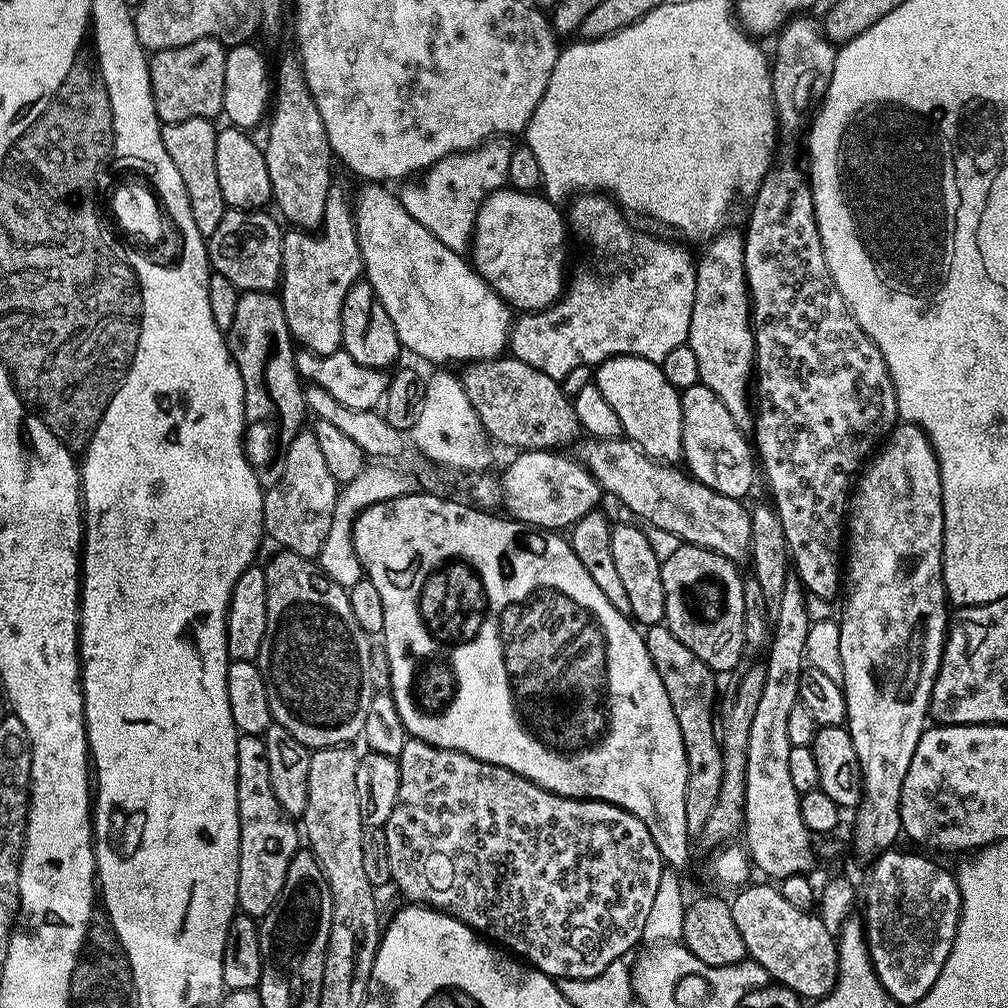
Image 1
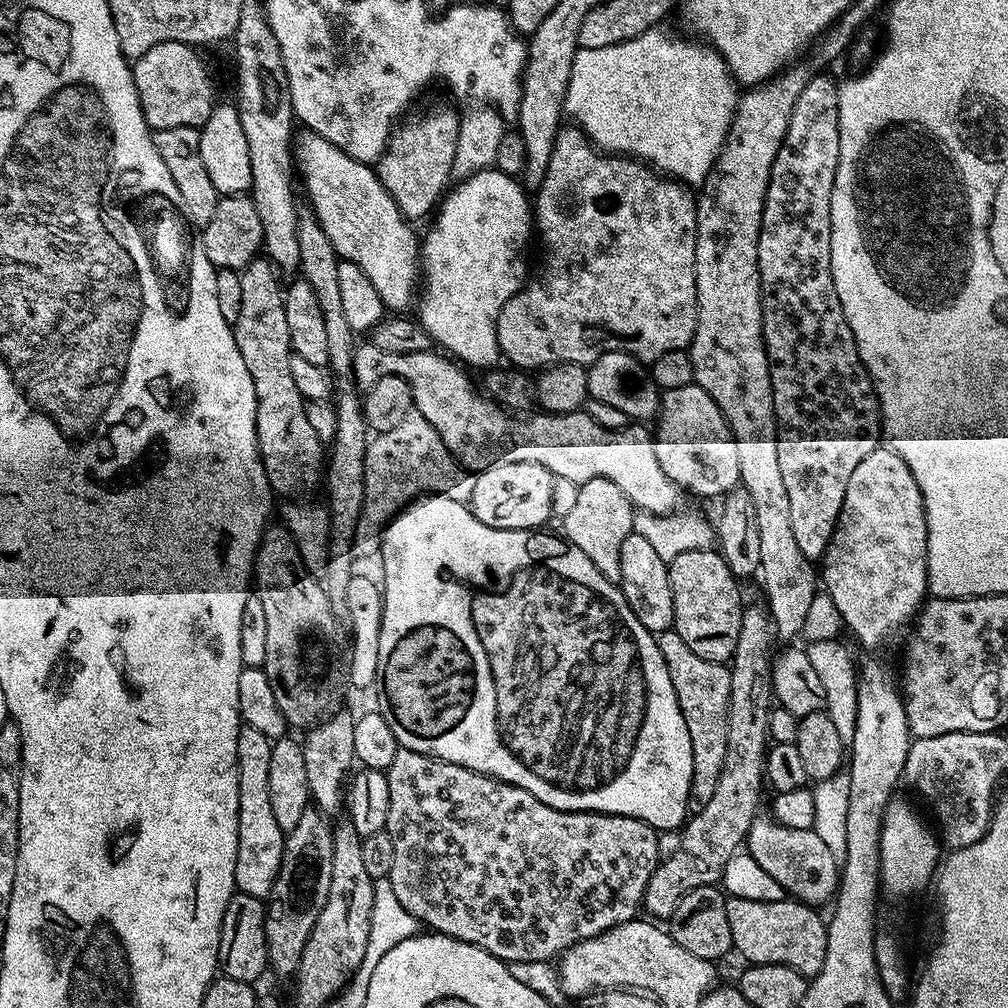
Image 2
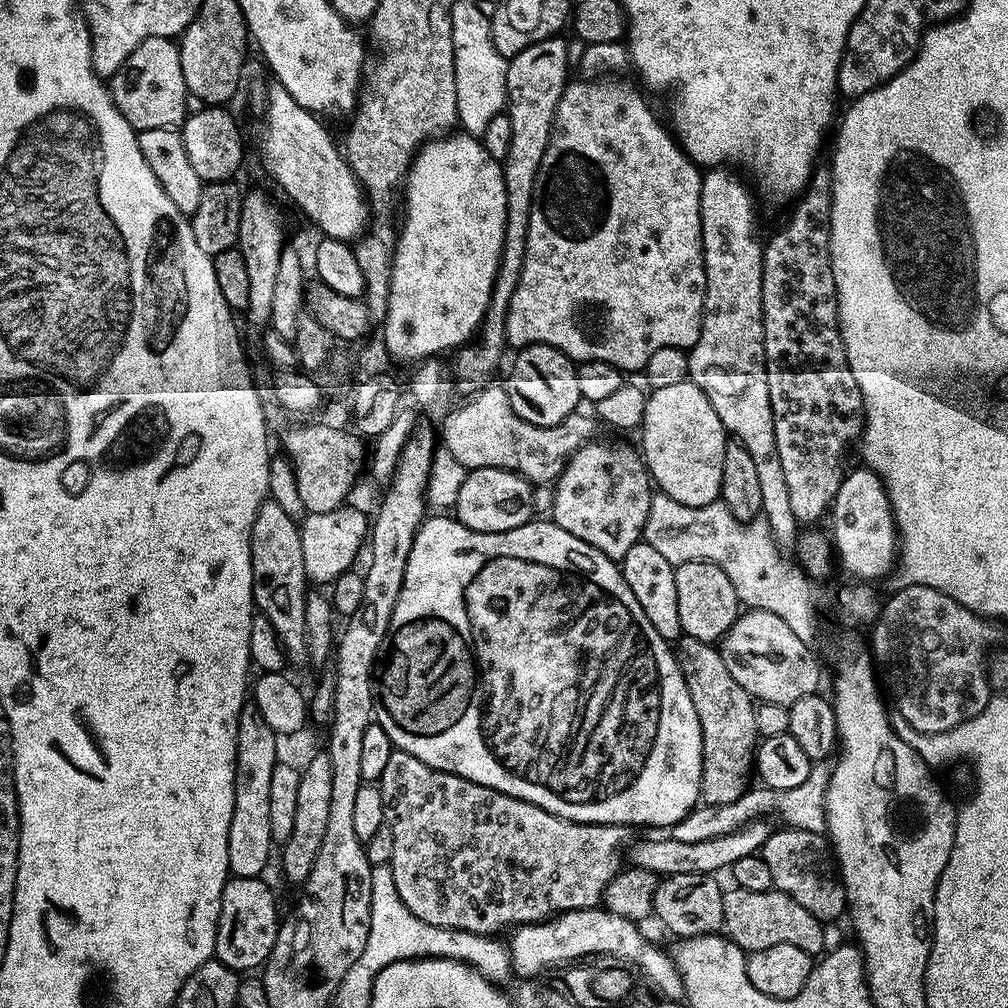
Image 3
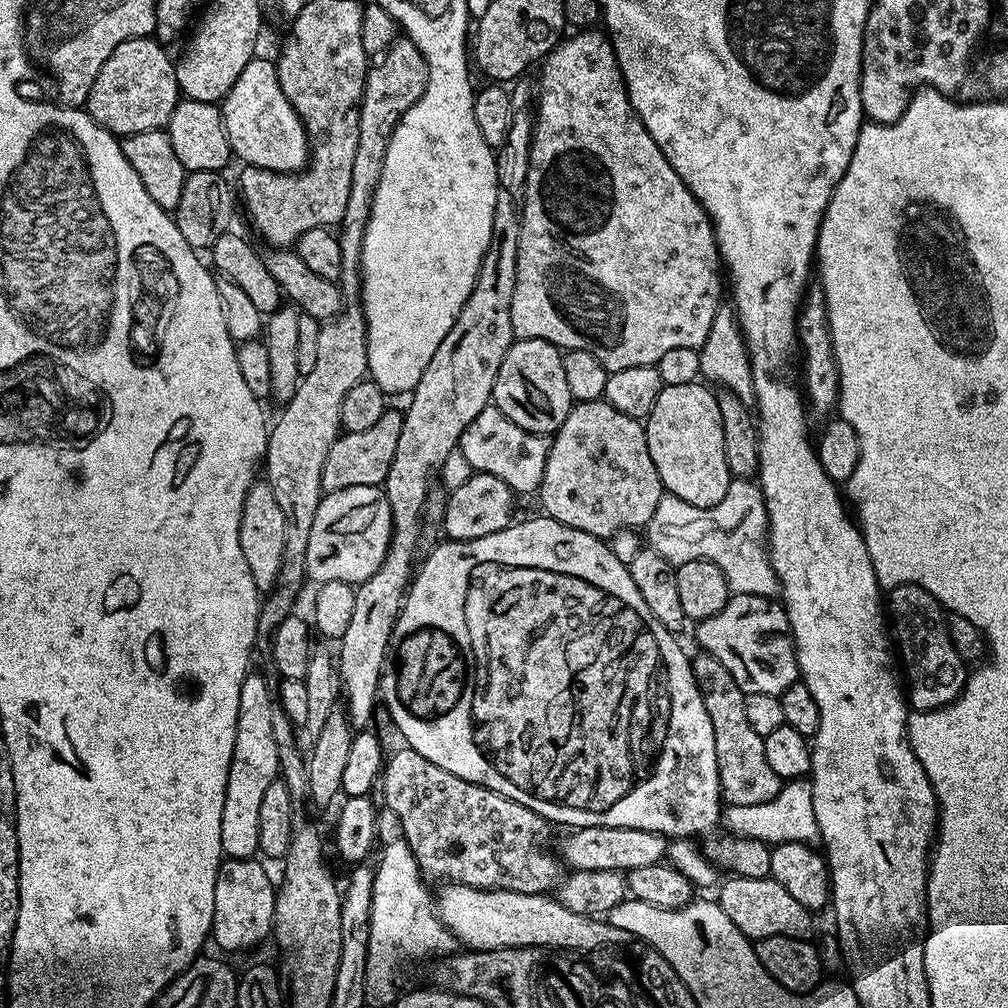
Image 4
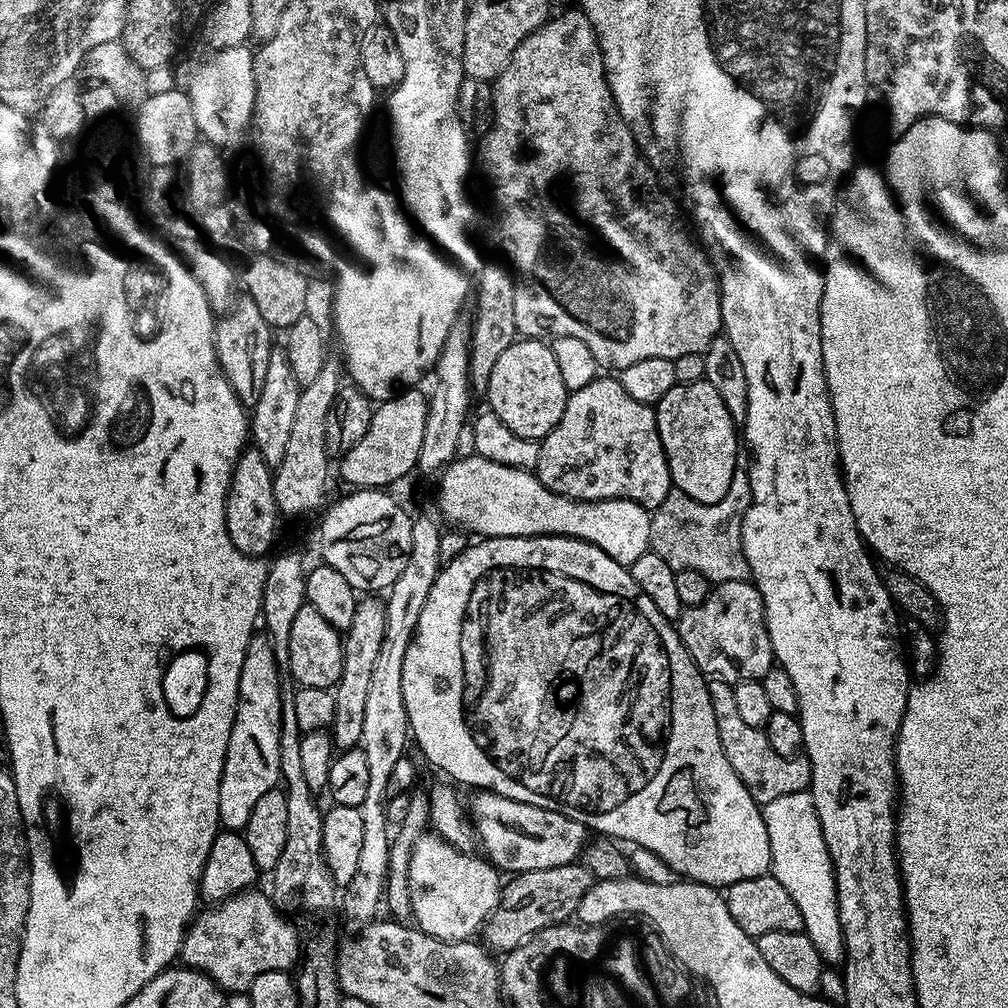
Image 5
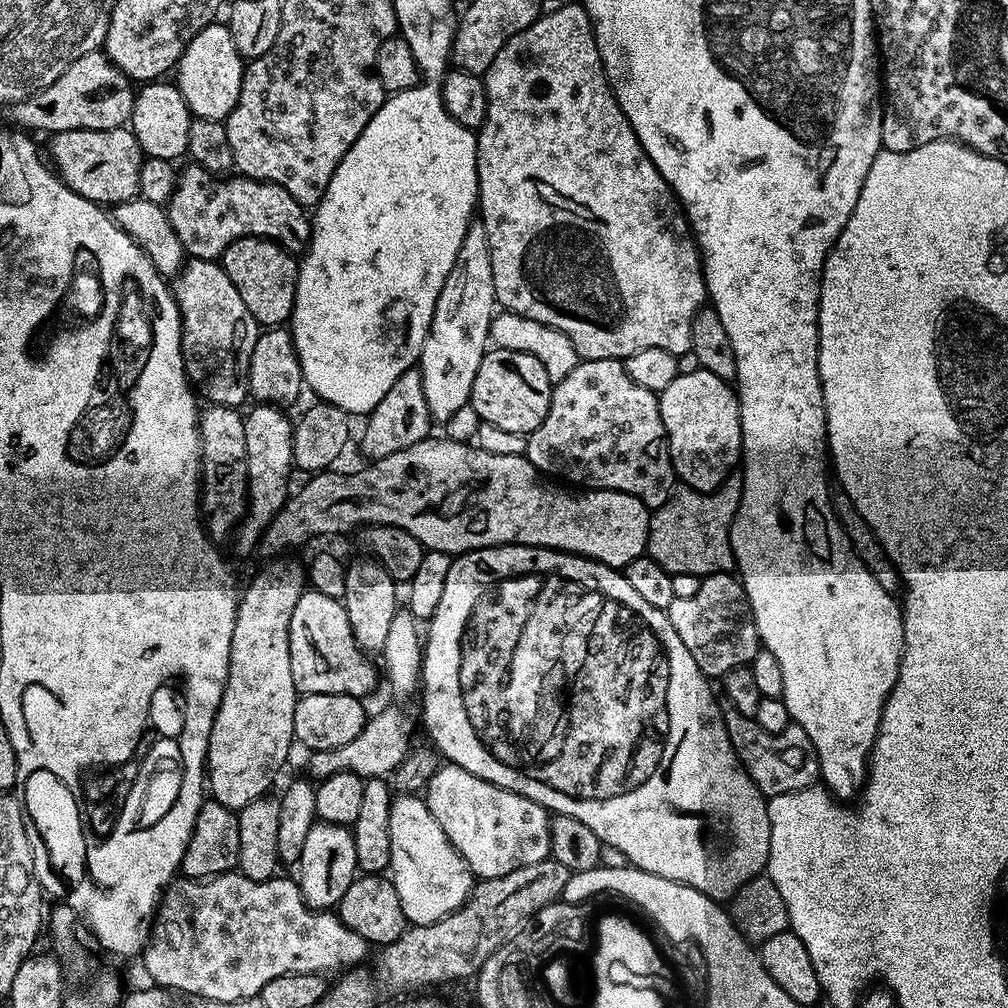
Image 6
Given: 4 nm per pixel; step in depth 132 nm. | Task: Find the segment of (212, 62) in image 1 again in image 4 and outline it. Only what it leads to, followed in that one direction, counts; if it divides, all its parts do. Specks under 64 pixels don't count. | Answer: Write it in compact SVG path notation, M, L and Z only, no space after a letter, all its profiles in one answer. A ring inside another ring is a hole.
M155 38L122 42L106 58L94 86L90 86L86 111L98 126L117 138L142 134L142 130L163 129L174 114L182 93L176 81L176 65L163 43Z

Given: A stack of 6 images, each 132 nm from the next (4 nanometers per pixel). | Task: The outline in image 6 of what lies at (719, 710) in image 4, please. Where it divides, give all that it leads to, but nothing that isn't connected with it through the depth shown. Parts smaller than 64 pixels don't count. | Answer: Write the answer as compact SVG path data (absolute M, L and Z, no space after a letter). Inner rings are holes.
M730 707L723 709L726 734L736 751L736 757L746 770L746 774L758 786L758 790L766 798L797 792L803 788L813 787L820 775L820 763L814 750L814 742L806 738L806 730L796 724L789 724L782 734L770 734L758 726L750 716L738 714L738 710Z

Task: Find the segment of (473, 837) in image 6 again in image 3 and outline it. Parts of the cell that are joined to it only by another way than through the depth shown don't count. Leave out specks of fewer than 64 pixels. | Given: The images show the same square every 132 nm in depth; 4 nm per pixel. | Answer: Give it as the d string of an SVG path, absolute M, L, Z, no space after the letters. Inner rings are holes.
M768 818L747 820L738 830L730 834L710 838L706 842L678 842L671 838L665 840L640 840L637 839L630 848L630 864L633 868L641 868L654 873L657 878L673 876L674 874L720 874L720 871L731 869L732 865L740 860L755 857L761 851L774 831L773 821Z

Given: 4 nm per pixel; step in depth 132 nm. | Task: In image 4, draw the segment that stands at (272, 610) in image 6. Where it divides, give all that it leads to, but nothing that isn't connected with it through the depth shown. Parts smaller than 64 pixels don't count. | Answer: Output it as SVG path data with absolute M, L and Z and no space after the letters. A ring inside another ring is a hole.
M256 670L249 671L248 677L242 682L242 694L238 694L238 726L234 734L234 754L230 758L230 770L226 778L226 802L222 802L222 850L224 856L229 860L251 860L259 853L260 847L258 846L258 814L262 811L262 797L265 796L270 782L278 779L280 770L280 759L278 758L278 742L274 742L274 714L277 709L274 707L274 692L268 689L268 684L262 677L256 673Z

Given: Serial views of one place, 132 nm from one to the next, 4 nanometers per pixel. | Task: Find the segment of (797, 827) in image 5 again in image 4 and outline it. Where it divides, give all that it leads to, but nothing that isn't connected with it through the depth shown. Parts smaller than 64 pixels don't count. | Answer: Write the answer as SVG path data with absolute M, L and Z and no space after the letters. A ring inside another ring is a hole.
M801 778L785 783L778 795L770 798L770 802L758 802L758 806L728 806L722 812L723 827L728 827L733 837L745 840L762 840L769 846L785 844L788 840L794 843L815 845L820 839L818 822L814 818L814 798L812 797L812 784Z

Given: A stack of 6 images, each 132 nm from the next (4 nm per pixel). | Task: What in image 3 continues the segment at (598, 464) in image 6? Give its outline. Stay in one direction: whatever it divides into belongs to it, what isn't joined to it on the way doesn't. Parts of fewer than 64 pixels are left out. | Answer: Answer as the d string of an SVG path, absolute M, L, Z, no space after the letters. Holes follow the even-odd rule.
M593 438L583 444L568 460L568 465L554 482L552 492L552 513L550 519L566 534L574 534L574 538L582 538L594 550L606 554L611 560L623 561L626 550L630 546L641 543L646 518L650 514L650 502L654 495L654 485L644 466L643 455L635 447L628 444L615 444L612 440Z

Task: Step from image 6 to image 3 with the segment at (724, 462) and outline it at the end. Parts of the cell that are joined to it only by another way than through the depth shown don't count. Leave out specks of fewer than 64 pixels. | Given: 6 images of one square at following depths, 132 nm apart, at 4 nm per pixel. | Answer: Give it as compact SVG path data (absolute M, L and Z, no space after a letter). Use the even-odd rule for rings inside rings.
M689 379L675 386L653 388L647 397L638 448L653 485L682 506L697 508L717 503L722 486L722 454L726 454L730 437L718 414L714 414L710 398Z

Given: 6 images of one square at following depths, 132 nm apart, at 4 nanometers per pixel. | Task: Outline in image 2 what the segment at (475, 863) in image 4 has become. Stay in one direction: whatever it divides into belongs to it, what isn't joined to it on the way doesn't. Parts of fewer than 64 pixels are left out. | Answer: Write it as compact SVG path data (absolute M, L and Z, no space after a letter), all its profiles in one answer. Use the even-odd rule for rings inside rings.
M401 748L398 754L394 754L394 762L386 771L390 786L390 810L386 830L390 834L390 842L394 842L394 866L387 879L394 886L398 902L402 902L402 906L406 906L406 910L410 910L410 914L414 914L414 918L431 931L478 946L512 964L543 960L552 962L572 944L625 924L627 920L637 919L644 901L644 892L656 865L661 861L657 829L646 822L635 820L633 816L610 816L606 812L563 812L554 806L546 806L546 802L538 802L538 798L534 798L534 794L530 794L525 788L504 784L493 776L483 776L480 772L445 760L435 760L432 756L409 748Z

